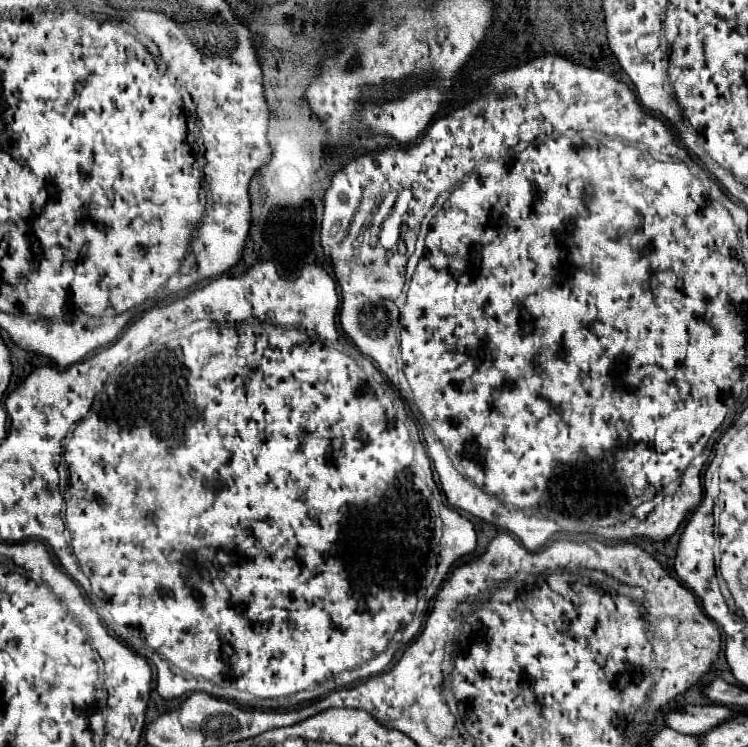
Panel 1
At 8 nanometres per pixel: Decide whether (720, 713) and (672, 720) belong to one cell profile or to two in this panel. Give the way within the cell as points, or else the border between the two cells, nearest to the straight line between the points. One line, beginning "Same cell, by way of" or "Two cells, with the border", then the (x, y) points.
Same cell, by way of (686, 721)

